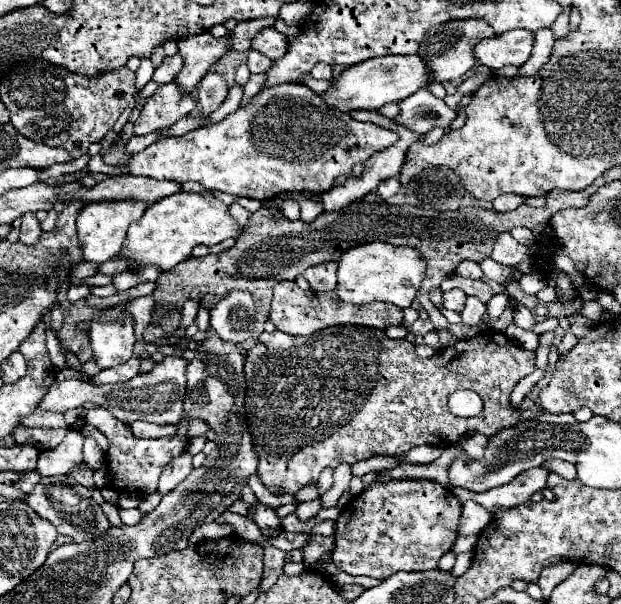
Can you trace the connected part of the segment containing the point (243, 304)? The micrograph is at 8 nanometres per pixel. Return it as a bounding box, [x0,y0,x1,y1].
[211,290,255,342]

